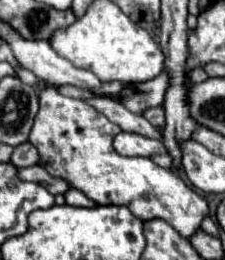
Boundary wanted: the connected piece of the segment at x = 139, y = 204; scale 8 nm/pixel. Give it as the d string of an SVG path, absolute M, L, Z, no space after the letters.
M54 88L40 92L40 110L34 118L30 144L40 152L40 166L56 178L68 180L70 188L80 190L96 204L124 204L136 218L166 220L180 236L190 240L202 220L208 216L208 202L172 170L160 168L142 156L122 156L114 150L112 140L120 132L106 116L96 112L84 100L64 98Z

